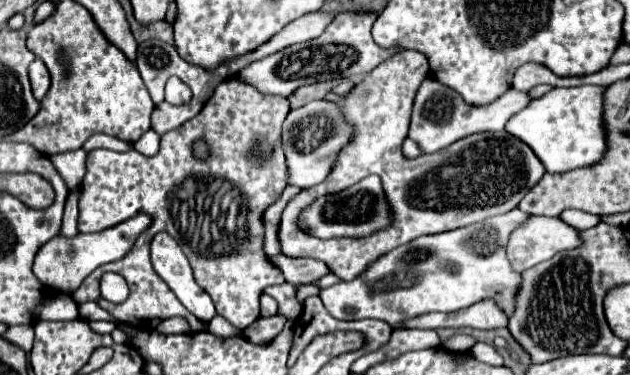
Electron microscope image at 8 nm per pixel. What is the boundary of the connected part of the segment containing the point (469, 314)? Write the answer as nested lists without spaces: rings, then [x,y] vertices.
[[[482,300],[470,308],[450,312],[450,314],[422,314],[418,318],[406,320],[406,328],[422,328],[422,330],[438,330],[438,328],[478,328],[478,330],[494,330],[506,328],[508,318],[496,306],[494,300]]]

